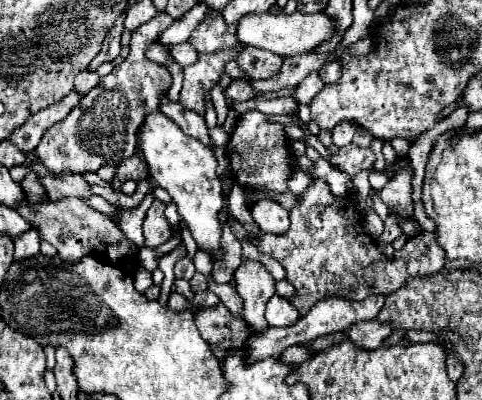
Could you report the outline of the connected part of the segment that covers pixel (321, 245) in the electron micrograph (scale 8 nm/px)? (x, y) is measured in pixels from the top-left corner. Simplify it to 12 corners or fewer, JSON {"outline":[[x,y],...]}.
{"outline":[[325,180],[297,196],[285,234],[252,242],[285,268],[305,316],[331,296],[389,296],[435,274],[431,232],[387,258],[355,200]]}

